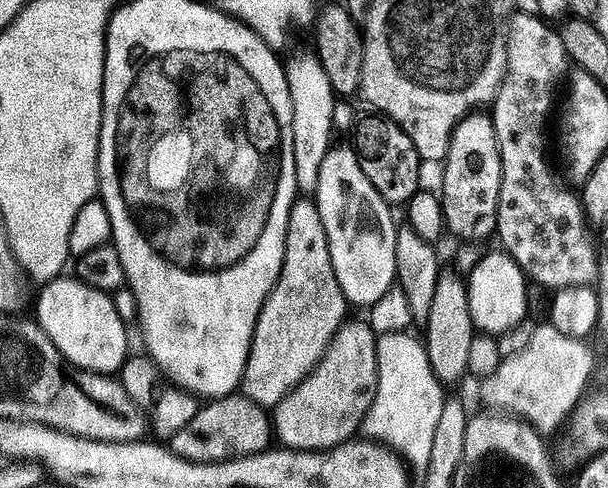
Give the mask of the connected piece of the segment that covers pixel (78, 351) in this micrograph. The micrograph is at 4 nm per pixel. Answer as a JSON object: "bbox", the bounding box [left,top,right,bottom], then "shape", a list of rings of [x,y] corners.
{"bbox":[35,279,131,375],"shape":[[[58,279],[48,282],[41,293],[41,298],[36,298],[35,309],[37,305],[36,320],[39,322],[41,329],[59,347],[62,355],[68,359],[72,365],[77,365],[81,369],[86,369],[92,373],[104,373],[106,375],[120,374],[125,362],[131,356],[129,350],[129,331],[130,326],[119,317],[116,305],[112,296],[107,293],[95,291],[95,287],[87,287],[81,281],[76,279]]]}

